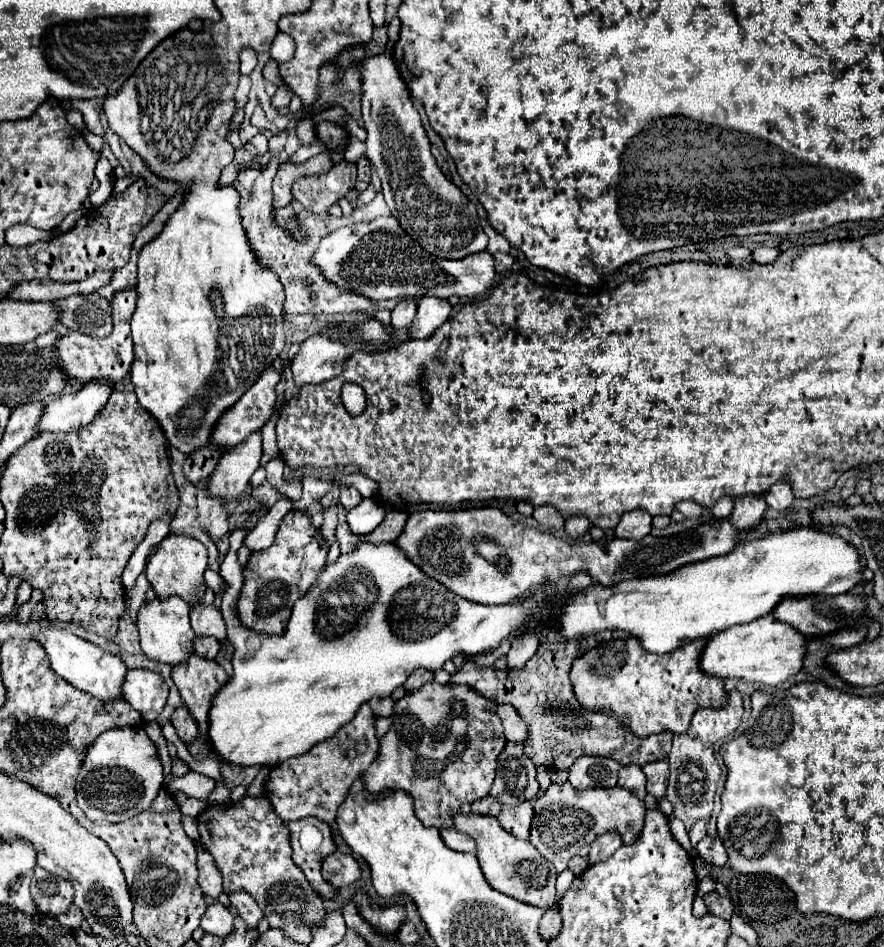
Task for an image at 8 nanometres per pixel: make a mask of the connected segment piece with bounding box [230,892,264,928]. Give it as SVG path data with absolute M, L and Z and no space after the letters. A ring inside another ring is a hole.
M248 892L230 894L230 902L238 910L238 916L248 924L248 928L256 928L258 922L264 918L258 904L252 900L252 896L248 896Z

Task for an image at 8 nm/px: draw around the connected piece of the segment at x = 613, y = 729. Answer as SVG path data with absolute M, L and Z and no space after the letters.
M548 632L542 638L536 654L528 660L528 664L522 670L502 672L496 668L478 668L476 664L466 662L464 668L452 676L452 684L466 684L486 698L504 700L512 704L528 724L528 740L524 742L524 754L536 766L542 764L548 770L568 770L580 756L606 756L620 764L636 766L664 760L668 756L672 732L638 738L624 726L620 726L614 718L580 708L580 704L574 698L572 684L568 678L572 660L602 644L604 640L612 638L612 632L600 632L598 636L580 636L576 640L564 642L558 640L558 636L554 636L552 632Z

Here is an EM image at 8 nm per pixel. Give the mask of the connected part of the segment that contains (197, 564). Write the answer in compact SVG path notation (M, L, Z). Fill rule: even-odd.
M168 534L158 544L158 550L150 556L146 576L160 600L176 594L194 608L196 604L202 604L202 596L206 592L206 580L204 580L206 568L208 568L208 552L202 542L182 534Z

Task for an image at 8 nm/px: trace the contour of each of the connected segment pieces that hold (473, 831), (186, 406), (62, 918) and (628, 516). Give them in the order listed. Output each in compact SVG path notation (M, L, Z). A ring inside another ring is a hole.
M458 812L454 816L454 826L456 830L472 836L476 840L478 846L478 860L480 860L480 868L484 872L486 882L502 892L508 894L520 902L532 904L532 906L540 906L540 908L550 908L556 900L556 868L544 858L540 856L540 852L526 840L520 840L512 834L508 834L496 818L492 816L478 816L478 814L462 814Z
M204 160L194 164L198 166L182 168L180 178L176 176L180 188L186 190L180 208L176 208L176 212L168 218L160 236L152 238L138 256L138 298L136 312L132 314L134 362L130 370L138 402L160 422L168 444L186 454L208 444L214 422L222 416L222 412L240 400L240 396L260 378L260 374L272 366L274 358L280 356L284 348L286 298L280 278L276 272L272 272L272 268L260 262L242 226L242 216L238 212L240 192L234 186L220 184L224 164L218 160ZM240 316L270 318L268 326L260 326L258 360L254 360L254 342L258 342L254 336L234 338L222 334L222 320Z
M72 904L72 906L68 908L68 912L62 912L60 916L56 916L56 920L58 920L62 926L66 926L66 928L76 930L76 928L80 928L82 912L80 912L80 908L78 908L76 904Z
M632 510L622 516L614 532L618 538L642 540L646 534L650 534L650 530L652 530L652 516L644 510Z

